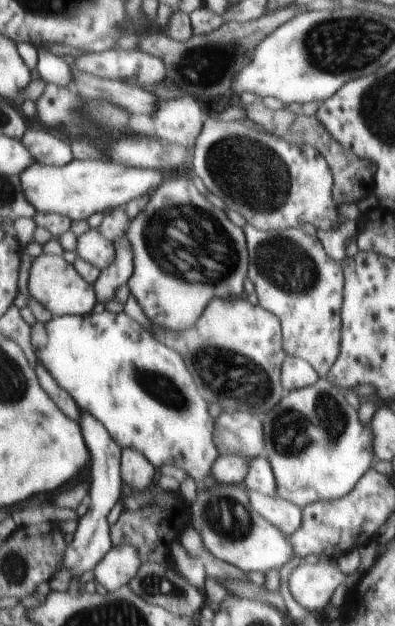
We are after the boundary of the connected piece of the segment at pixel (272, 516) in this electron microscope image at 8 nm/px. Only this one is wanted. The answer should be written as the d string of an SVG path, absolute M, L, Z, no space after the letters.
M245 490L245 493L251 509L257 511L269 525L279 529L284 536L297 531L303 523L303 511L300 507L295 507L278 496L269 497L249 490Z

